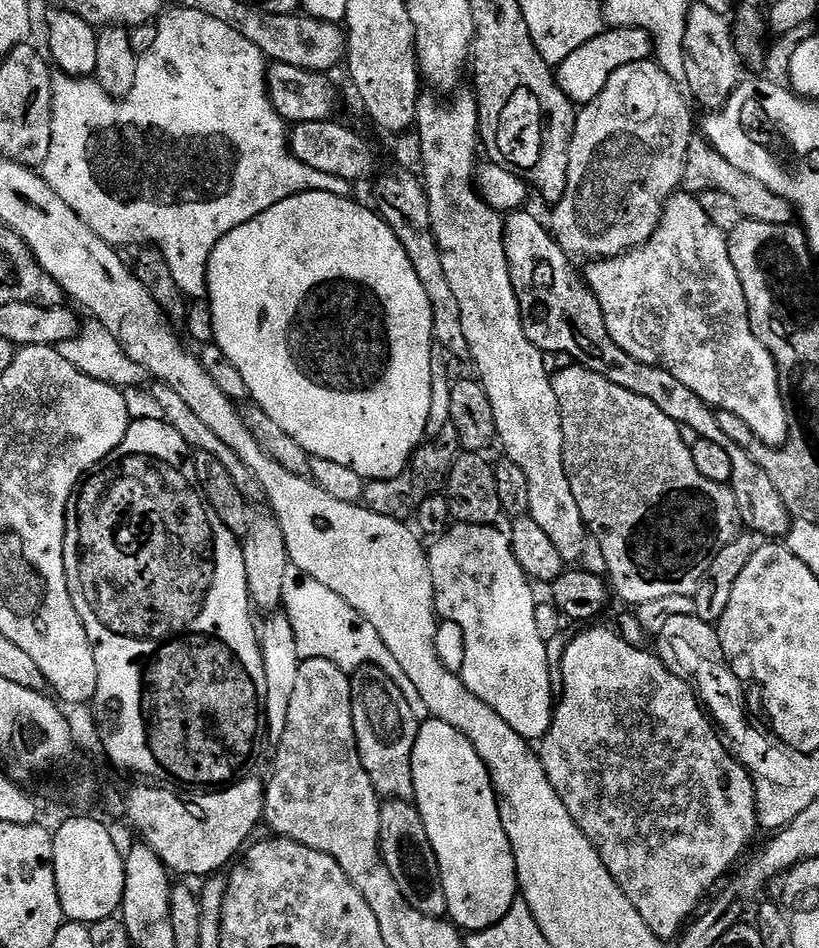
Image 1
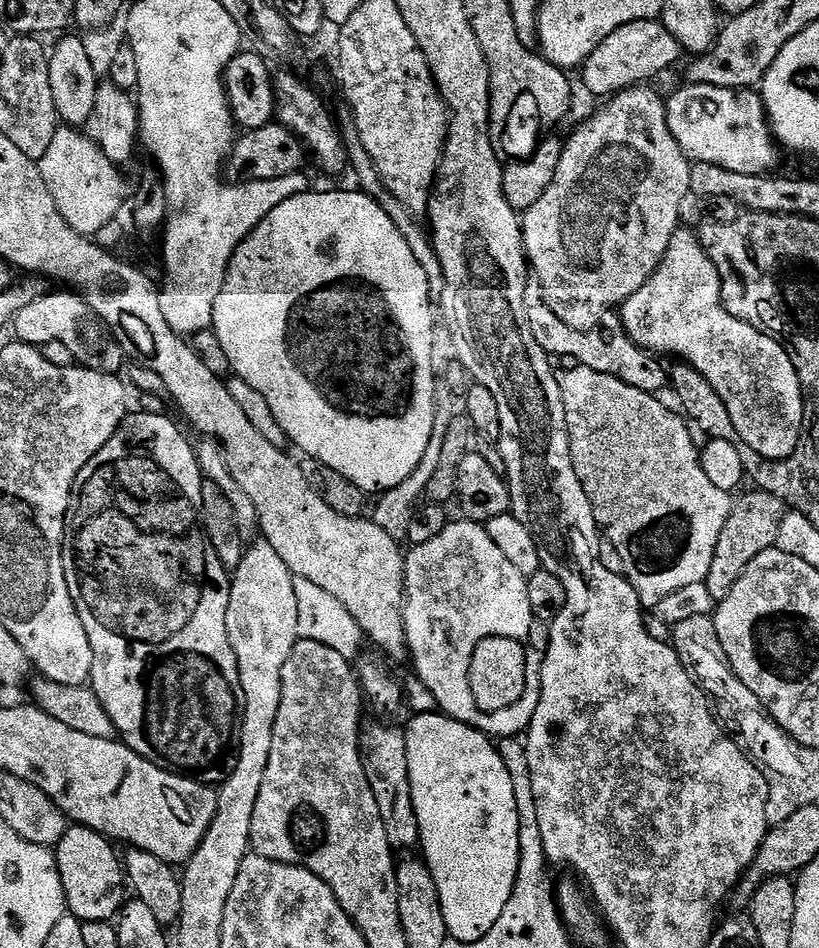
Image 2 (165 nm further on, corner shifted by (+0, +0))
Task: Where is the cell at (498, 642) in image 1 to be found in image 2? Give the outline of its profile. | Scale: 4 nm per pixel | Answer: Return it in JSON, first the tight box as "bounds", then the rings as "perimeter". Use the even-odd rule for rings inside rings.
{"bounds":[404,518,541,738],"perimeter":[[[459,518],[459,519],[460,519],[460,520],[456,520],[456,519],[453,519],[453,520],[452,520],[452,521],[451,521],[451,522],[449,522],[449,524],[447,524],[447,525],[446,525],[446,527],[445,527],[445,528],[444,528],[444,529],[443,529],[443,530],[442,530],[442,534],[438,534],[438,535],[437,535],[437,536],[435,536],[435,537],[434,537],[434,538],[430,538],[430,542],[422,542],[422,543],[421,543],[421,544],[414,544],[414,545],[411,545],[411,547],[409,547],[409,548],[408,548],[408,549],[407,549],[407,552],[406,552],[406,555],[405,555],[405,558],[404,558],[404,629],[405,629],[405,630],[406,630],[406,642],[407,642],[407,643],[408,643],[408,660],[409,660],[409,661],[410,661],[410,665],[411,665],[411,664],[412,664],[412,668],[413,668],[413,670],[414,670],[414,671],[416,671],[416,676],[417,676],[417,678],[418,678],[418,679],[420,679],[420,680],[421,680],[421,682],[422,682],[422,683],[424,683],[424,688],[425,688],[425,690],[426,690],[426,691],[428,691],[428,692],[429,692],[429,694],[430,694],[430,695],[432,695],[432,696],[433,696],[433,698],[434,698],[434,699],[436,699],[436,704],[437,704],[437,705],[436,705],[436,704],[435,704],[435,707],[436,707],[436,708],[437,708],[437,709],[439,709],[439,711],[440,711],[440,712],[441,712],[441,713],[443,713],[443,715],[445,715],[445,716],[451,716],[451,717],[452,717],[452,719],[453,719],[453,720],[457,720],[457,721],[458,721],[458,722],[462,722],[462,723],[463,723],[463,724],[468,724],[468,725],[469,725],[469,726],[470,726],[470,727],[471,727],[471,728],[477,728],[477,729],[478,729],[478,731],[479,731],[479,732],[487,732],[487,733],[488,733],[488,735],[489,735],[489,736],[491,736],[491,737],[493,737],[493,738],[516,738],[516,737],[519,737],[519,736],[520,736],[520,735],[521,735],[521,733],[523,733],[523,732],[524,732],[524,731],[525,731],[525,729],[527,729],[527,727],[528,727],[528,724],[529,724],[529,722],[530,722],[530,721],[531,721],[531,720],[532,720],[532,719],[533,719],[533,718],[534,718],[534,710],[538,710],[538,698],[539,698],[539,697],[540,697],[540,661],[541,661],[541,657],[540,657],[540,656],[539,656],[539,655],[536,655],[536,656],[532,656],[532,657],[530,657],[530,658],[529,658],[529,660],[528,660],[528,664],[527,664],[527,662],[526,662],[526,661],[524,661],[524,660],[520,660],[520,661],[518,661],[518,662],[517,662],[517,664],[515,664],[515,662],[514,662],[514,661],[512,661],[512,659],[514,659],[514,658],[515,658],[515,656],[520,656],[520,655],[522,655],[522,654],[523,654],[523,652],[524,652],[524,644],[523,644],[523,640],[524,640],[524,639],[526,639],[526,638],[527,638],[527,636],[528,636],[528,635],[530,635],[530,634],[531,634],[531,632],[532,632],[532,624],[533,624],[533,625],[534,625],[534,617],[533,617],[533,615],[532,615],[532,611],[531,611],[531,610],[530,610],[530,598],[526,598],[526,586],[527,586],[527,585],[528,585],[528,582],[527,582],[527,579],[526,579],[526,578],[525,578],[525,577],[524,577],[524,576],[523,576],[523,575],[522,575],[522,574],[518,574],[518,570],[517,570],[517,569],[516,569],[516,568],[515,568],[515,566],[513,566],[513,565],[512,565],[512,564],[511,564],[511,562],[509,562],[509,560],[508,560],[508,559],[506,559],[506,554],[502,554],[502,550],[498,550],[498,545],[496,545],[496,543],[495,543],[495,542],[494,542],[494,538],[490,538],[490,534],[489,534],[489,533],[488,533],[488,529],[487,529],[487,527],[485,527],[485,525],[484,525],[484,524],[483,524],[483,523],[480,523],[480,522],[477,522],[477,521],[474,521],[474,520],[470,520],[470,519],[467,519],[467,518]],[[496,640],[505,640],[505,644],[504,644],[504,645],[502,645],[502,646],[501,646],[501,648],[500,648],[500,644],[499,644],[499,642],[498,642],[498,641],[496,641]],[[499,648],[500,648],[500,652],[501,652],[501,654],[502,654],[502,655],[504,655],[504,656],[505,656],[505,658],[506,658],[506,659],[508,659],[508,661],[506,661],[506,662],[505,662],[505,664],[504,664],[504,668],[488,668],[488,660],[487,660],[487,658],[486,658],[486,657],[484,657],[484,656],[488,656],[488,655],[490,655],[490,654],[491,654],[491,652],[496,652],[496,651],[498,651],[498,650],[499,650]],[[492,680],[504,680],[504,685],[502,685],[502,686],[501,686],[501,688],[500,688],[500,693],[498,693],[498,694],[497,694],[497,696],[492,696]],[[519,732],[520,732],[520,733],[519,733]]]}

